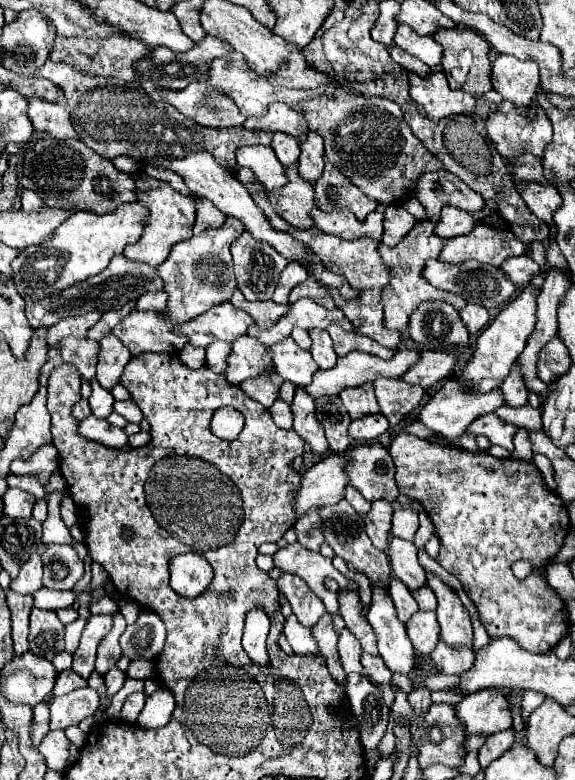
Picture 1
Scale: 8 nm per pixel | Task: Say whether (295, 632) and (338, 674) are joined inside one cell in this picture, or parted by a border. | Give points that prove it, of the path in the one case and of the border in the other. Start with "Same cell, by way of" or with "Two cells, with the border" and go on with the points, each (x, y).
Two cells, with the border (311, 628), (311, 632), (313, 633), (314, 639), (316, 639), (317, 641), (317, 646), (320, 650), (320, 654)

